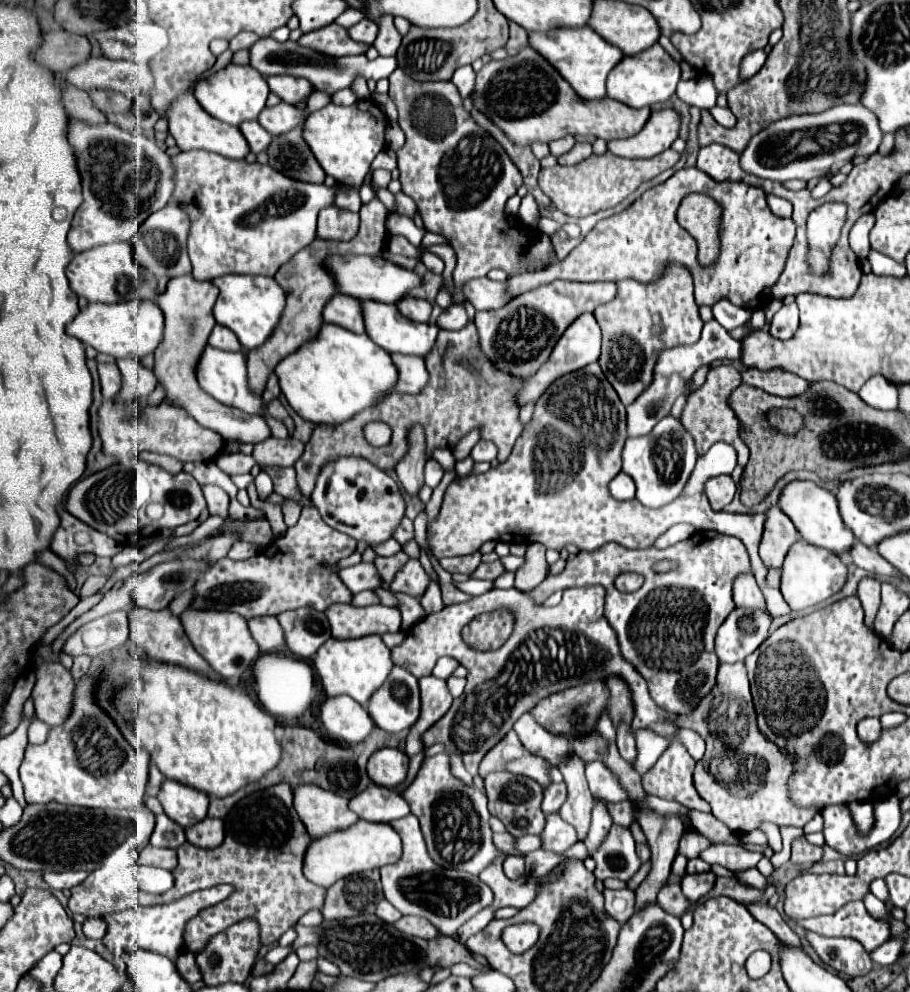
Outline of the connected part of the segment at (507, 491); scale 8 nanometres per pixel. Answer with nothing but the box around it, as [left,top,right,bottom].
[430,362,790,618]

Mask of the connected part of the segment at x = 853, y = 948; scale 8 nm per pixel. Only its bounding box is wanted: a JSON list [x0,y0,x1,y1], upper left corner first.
[806,932,872,974]

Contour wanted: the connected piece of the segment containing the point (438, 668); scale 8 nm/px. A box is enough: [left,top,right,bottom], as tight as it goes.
[434,656,458,680]

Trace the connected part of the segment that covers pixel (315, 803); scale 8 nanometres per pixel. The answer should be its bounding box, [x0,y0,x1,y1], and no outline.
[294,784,358,838]

